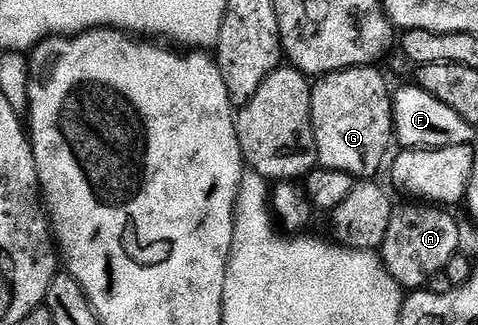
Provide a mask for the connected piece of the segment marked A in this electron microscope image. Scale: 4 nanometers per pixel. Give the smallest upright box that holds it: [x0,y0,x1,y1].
[382,202,460,290]

